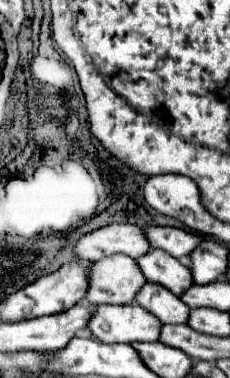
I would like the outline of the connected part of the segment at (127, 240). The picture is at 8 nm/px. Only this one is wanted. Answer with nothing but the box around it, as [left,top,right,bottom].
[73,223,151,263]

